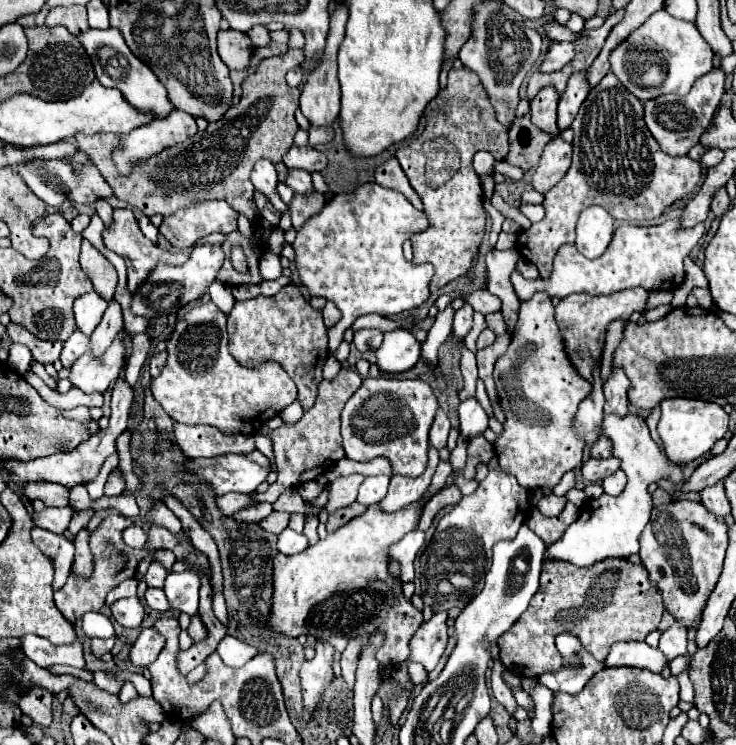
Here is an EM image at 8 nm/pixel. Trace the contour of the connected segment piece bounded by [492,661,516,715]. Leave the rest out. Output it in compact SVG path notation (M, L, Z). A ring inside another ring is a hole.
M494 661L494 667L492 667L492 693L508 709L508 713L512 715L514 709L516 709L516 701L512 697L510 687L502 679L502 671L504 671L504 665L500 661Z

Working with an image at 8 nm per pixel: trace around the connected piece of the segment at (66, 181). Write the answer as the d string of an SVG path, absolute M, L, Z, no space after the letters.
M52 159L52 161L28 161L22 165L16 165L16 171L22 175L26 185L46 203L46 205L62 205L64 201L76 201L76 203L94 203L96 199L110 199L114 193L106 179L100 175L100 171L90 165L84 167L80 177L74 177L70 171L70 165L64 159Z

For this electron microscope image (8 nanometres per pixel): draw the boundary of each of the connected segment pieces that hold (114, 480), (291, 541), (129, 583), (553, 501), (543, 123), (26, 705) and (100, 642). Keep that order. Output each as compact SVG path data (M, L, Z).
M112 469L110 475L108 475L108 481L106 481L106 489L104 489L104 495L120 495L124 491L124 475L120 473L120 469Z
M284 529L278 537L278 551L284 555L302 553L308 547L308 537L304 533L296 533L292 529Z
M126 579L107 594L106 605L112 605L116 599L134 597L136 595L136 585L138 585L136 579Z
M554 494L544 496L536 503L536 509L538 509L544 517L556 517L556 515L560 515L560 511L564 509L567 501L565 496L558 497Z
M544 87L530 103L532 123L552 137L556 137L560 133L558 123L556 123L558 99L560 99L560 95L554 91L554 87Z
M29 689L24 693L24 699L20 701L20 709L24 715L32 717L34 723L46 727L52 721L52 695L44 689Z
M114 635L112 639L92 639L90 643L92 643L92 653L94 653L96 657L100 657L100 655L112 651L112 647L114 647L114 643L116 643L116 635Z

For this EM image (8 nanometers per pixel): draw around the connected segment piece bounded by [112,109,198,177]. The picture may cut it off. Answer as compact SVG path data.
M174 109L168 117L164 119L154 119L152 123L146 123L144 127L136 127L132 129L130 133L126 135L118 135L120 143L112 149L112 157L114 157L114 165L118 169L120 175L128 177L132 173L132 167L144 159L150 159L152 155L158 155L160 151L164 151L164 147L172 147L172 145L178 145L182 141L186 141L188 137L192 137L194 133L197 133L198 127L196 121L192 115L186 113L186 111L180 111L180 109Z

